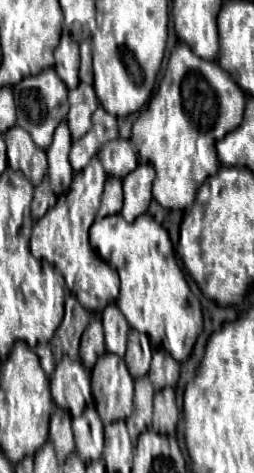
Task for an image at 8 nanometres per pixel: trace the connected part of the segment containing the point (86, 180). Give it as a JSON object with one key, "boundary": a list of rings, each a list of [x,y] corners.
{"boundary":[[[96,155],[87,168],[73,176],[66,200],[57,200],[54,207],[34,224],[30,237],[30,251],[33,256],[61,270],[67,288],[75,291],[72,293],[79,298],[83,308],[93,314],[113,304],[119,296],[117,272],[107,262],[103,262],[89,246],[89,228],[99,210],[101,192],[108,177],[115,176],[109,176],[105,172],[105,166]]]}

